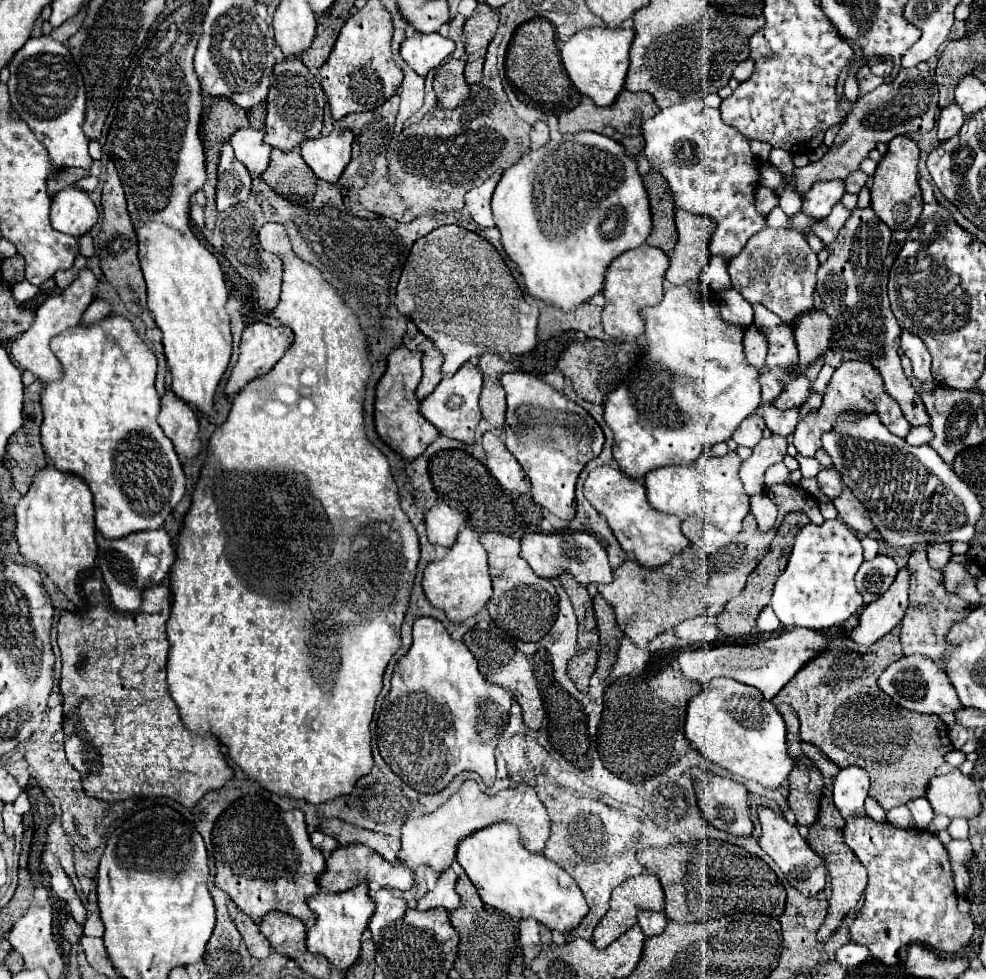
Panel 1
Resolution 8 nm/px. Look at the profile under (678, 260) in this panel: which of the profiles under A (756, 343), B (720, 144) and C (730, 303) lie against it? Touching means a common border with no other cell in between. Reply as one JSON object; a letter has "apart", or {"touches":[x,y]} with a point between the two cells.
{"A":"apart","B":{"touches":[709,217]},"C":"apart"}

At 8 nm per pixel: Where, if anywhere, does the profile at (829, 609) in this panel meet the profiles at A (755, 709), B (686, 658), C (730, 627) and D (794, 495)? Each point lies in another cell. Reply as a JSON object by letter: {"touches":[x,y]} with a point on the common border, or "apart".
{"A":"apart","B":{"touches":[805,627]},"C":{"touches":[777,579]},"D":{"touches":[816,524]}}

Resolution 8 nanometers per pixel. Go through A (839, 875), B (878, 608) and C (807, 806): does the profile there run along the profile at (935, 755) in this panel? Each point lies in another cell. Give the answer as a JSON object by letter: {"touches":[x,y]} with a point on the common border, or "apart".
{"A":{"touches":[822,753]},"B":{"touches":[867,645]},"C":{"touches":[794,714]}}

